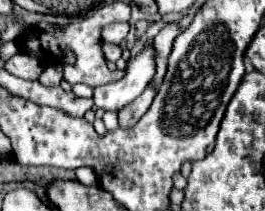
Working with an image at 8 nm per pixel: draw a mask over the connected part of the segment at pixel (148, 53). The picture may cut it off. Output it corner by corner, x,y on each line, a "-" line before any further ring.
147,41
137,55
127,59
125,75
119,81
101,85
93,93
93,103
105,111
119,111
129,101
139,97
157,69
157,51
153,41

